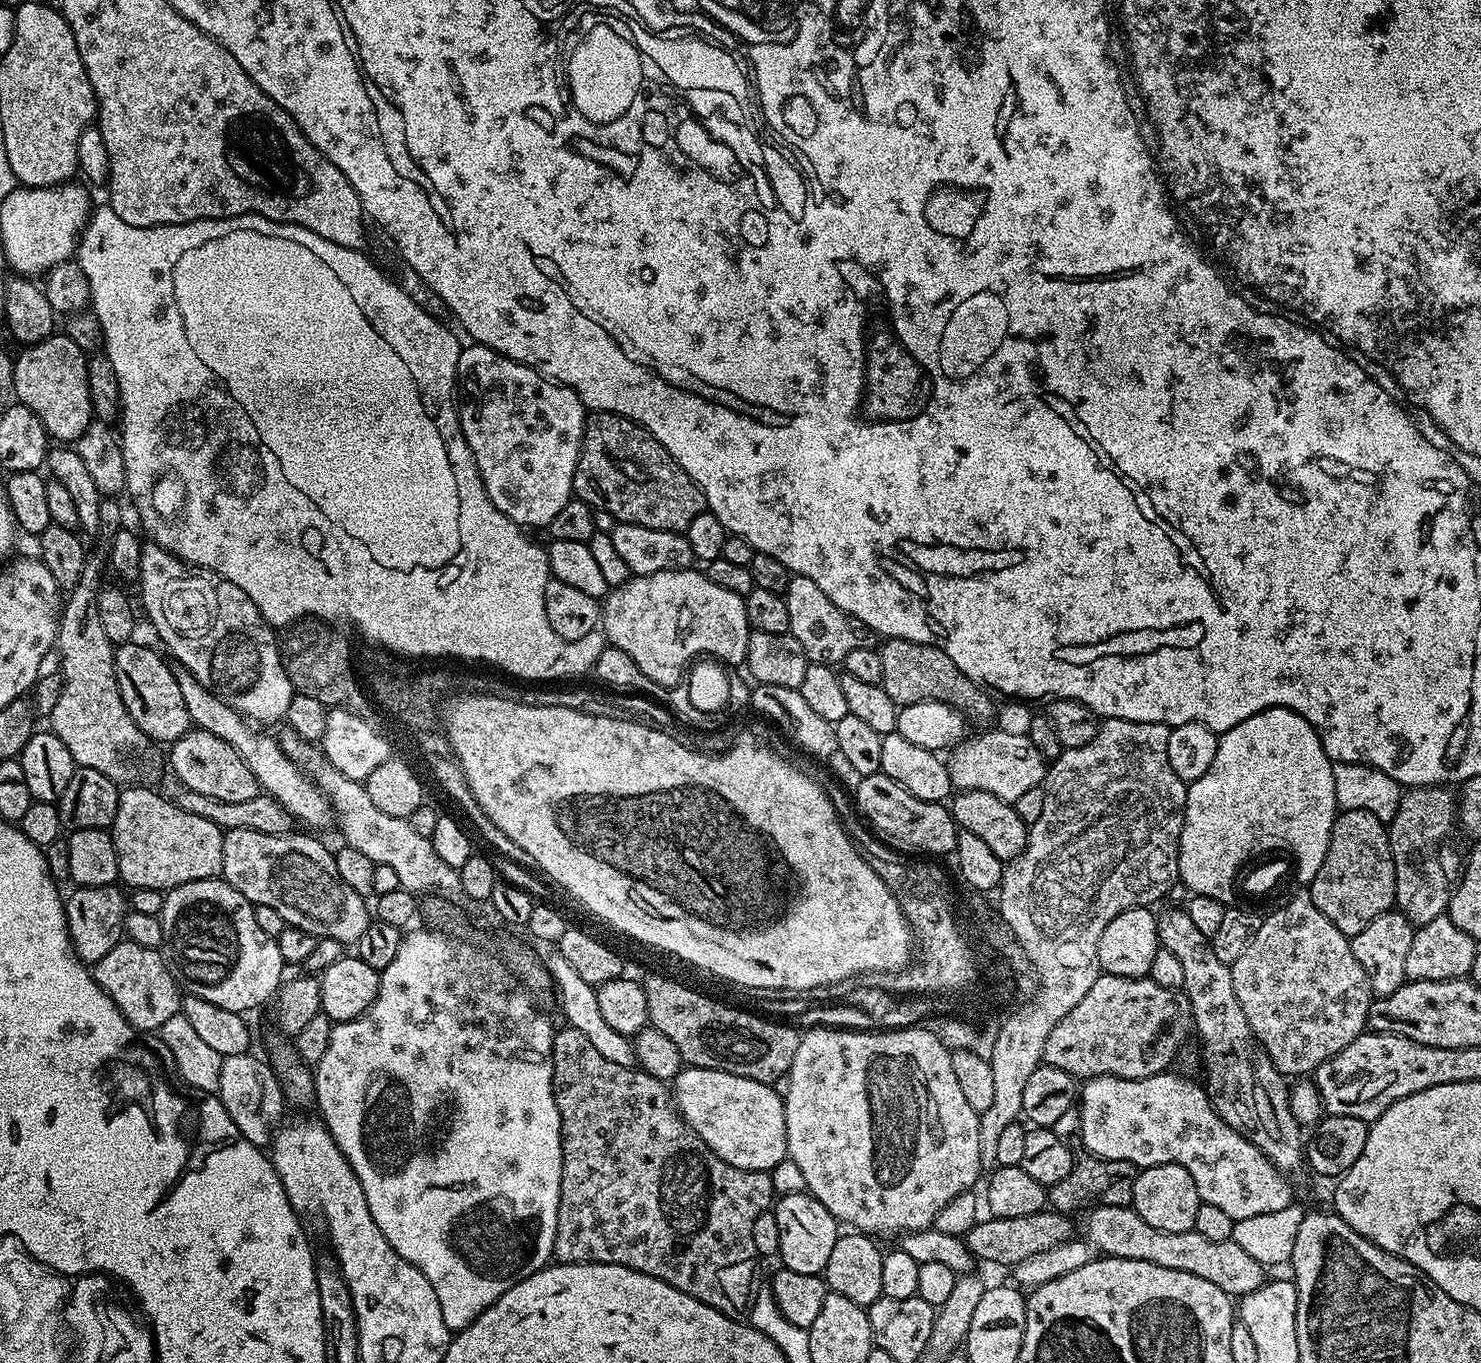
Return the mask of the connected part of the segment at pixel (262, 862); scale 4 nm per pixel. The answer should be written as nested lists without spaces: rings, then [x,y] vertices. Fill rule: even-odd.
[[[230,830],[224,832],[222,842],[222,873],[223,879],[231,882],[234,890],[241,892],[248,900],[271,906],[282,914],[285,925],[293,928],[301,928],[321,940],[330,938],[349,938],[353,941],[362,938],[363,932],[369,926],[368,908],[365,897],[350,890],[346,882],[342,882],[342,877],[338,874],[335,855],[329,854],[328,848],[320,840],[315,840],[315,835],[296,836],[289,834],[279,836],[278,834],[258,834],[258,830]]]

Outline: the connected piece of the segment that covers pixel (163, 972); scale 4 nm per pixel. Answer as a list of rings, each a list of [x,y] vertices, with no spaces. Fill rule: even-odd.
[[[124,938],[90,968],[100,989],[118,1006],[126,1022],[140,1034],[159,1030],[168,1018],[182,1008],[182,989],[170,974],[163,955],[155,948],[138,946],[138,942]]]

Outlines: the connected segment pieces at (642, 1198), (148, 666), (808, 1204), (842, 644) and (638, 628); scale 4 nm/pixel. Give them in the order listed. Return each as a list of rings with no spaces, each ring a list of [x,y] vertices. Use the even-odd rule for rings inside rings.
[[[567,1026],[561,1028],[561,1032],[559,1029],[552,1037],[552,1093],[556,1099],[558,1114],[560,1115],[560,1141],[562,1142],[562,1186],[560,1187],[560,1205],[558,1206],[558,1230],[556,1231],[556,1241],[554,1242],[555,1259],[562,1264],[617,1264],[618,1266],[626,1266],[635,1272],[658,1278],[662,1282],[674,1286],[674,1290],[682,1290],[682,1294],[690,1294],[690,1298],[698,1298],[698,1302],[718,1310],[723,1316],[739,1317],[741,1315],[739,1312],[743,1308],[745,1311],[749,1307],[750,1301],[754,1296],[752,1279],[756,1276],[756,1263],[758,1263],[758,1257],[754,1250],[754,1218],[758,1218],[758,1214],[767,1212],[773,1207],[774,1193],[771,1175],[767,1172],[742,1170],[738,1166],[730,1166],[730,1162],[718,1158],[718,1154],[714,1154],[714,1150],[710,1150],[710,1146],[706,1146],[706,1142],[702,1142],[702,1138],[698,1138],[698,1134],[694,1129],[680,1118],[680,1113],[673,1107],[674,1100],[670,1095],[669,1089],[668,1092],[664,1089],[667,1088],[665,1081],[640,1071],[639,1067],[636,1066],[627,1068],[626,1066],[618,1066],[615,1062],[606,1062],[606,1058],[602,1058],[602,1054],[598,1054],[598,1050],[594,1050],[594,1045],[579,1030],[574,1030]]]
[[[134,640],[125,641],[113,651],[119,693],[122,694],[127,712],[144,736],[153,743],[162,742],[164,746],[170,746],[191,731],[189,711],[186,710],[182,690],[179,689],[177,679],[174,678],[171,665],[165,663],[163,658],[150,647],[136,643],[137,641]]]
[[[802,1191],[779,1197],[774,1211],[778,1222],[779,1263],[790,1270],[798,1270],[798,1274],[821,1275],[826,1262],[830,1262],[830,1250],[834,1250],[838,1235],[838,1221],[832,1217],[830,1210],[826,1210],[826,1206],[808,1195],[807,1191]]]
[[[793,575],[788,581],[788,589],[782,594],[786,602],[786,610],[790,614],[788,632],[802,646],[804,657],[814,664],[839,665],[850,654],[850,650],[869,647],[873,643],[874,633],[858,618],[846,614],[810,578]]]
[[[692,568],[632,576],[622,586],[612,588],[602,600],[602,632],[611,647],[626,650],[626,654],[634,658],[634,666],[638,666],[646,678],[661,684],[665,690],[672,690],[679,680],[681,683],[690,661],[703,657],[700,656],[703,652],[708,655],[705,657],[715,658],[728,666],[743,665],[750,635],[744,597],[730,594],[730,590],[722,590],[722,586],[714,586],[703,571]]]

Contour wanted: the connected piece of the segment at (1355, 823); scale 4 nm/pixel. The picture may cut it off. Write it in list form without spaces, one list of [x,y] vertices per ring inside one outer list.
[[[1370,810],[1341,811],[1332,827],[1326,858],[1312,879],[1310,895],[1314,906],[1349,938],[1389,911],[1396,903],[1396,871],[1385,821],[1374,818]]]

